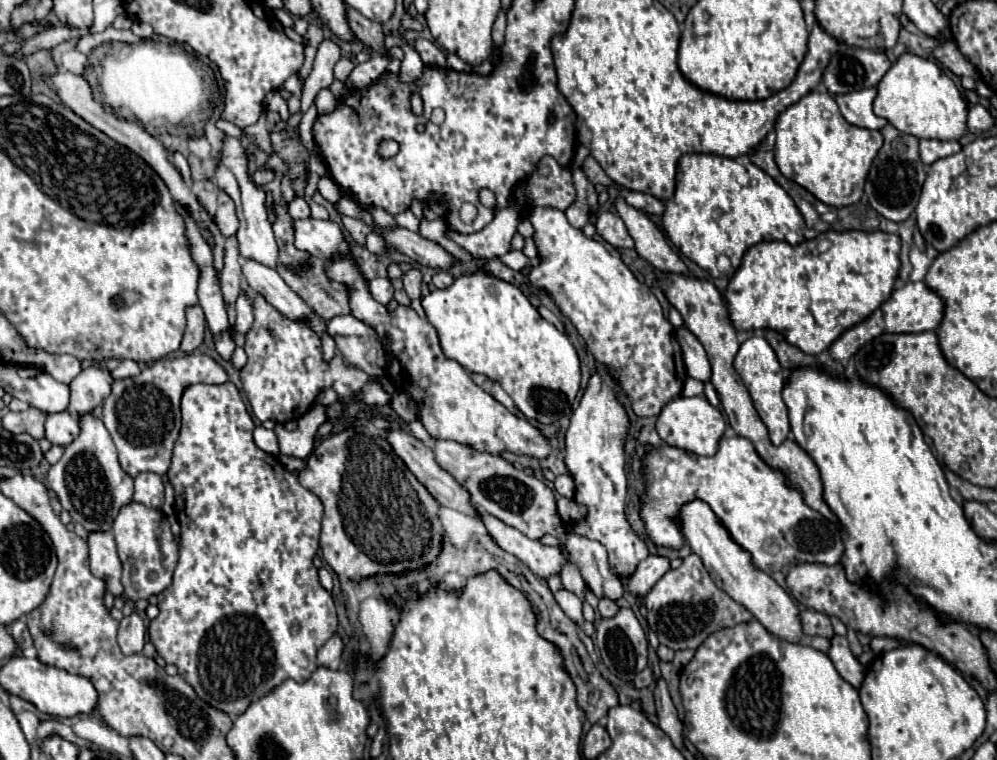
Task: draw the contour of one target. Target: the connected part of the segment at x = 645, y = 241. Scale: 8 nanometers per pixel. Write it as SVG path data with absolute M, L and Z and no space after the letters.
M623 196L615 198L615 208L617 208L617 214L623 218L631 238L635 240L635 250L641 258L649 260L649 264L659 272L687 274L687 266L671 250L663 232L653 224L653 220L647 214L627 204Z

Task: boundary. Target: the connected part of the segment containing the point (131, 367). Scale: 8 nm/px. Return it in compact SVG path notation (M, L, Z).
M123 360L115 370L113 378L129 378L133 374L139 374L139 364L135 360Z

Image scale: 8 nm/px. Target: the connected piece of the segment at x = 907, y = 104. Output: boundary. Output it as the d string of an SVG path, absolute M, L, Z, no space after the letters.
M901 54L897 62L889 68L889 72L881 78L877 86L877 98L873 102L873 112L893 124L897 130L905 134L913 134L915 138L937 138L937 140L959 140L967 130L967 100L957 90L955 82L931 60L915 56L915 54Z

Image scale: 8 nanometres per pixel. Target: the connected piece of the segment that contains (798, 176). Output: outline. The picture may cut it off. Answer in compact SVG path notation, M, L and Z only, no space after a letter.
M813 90L813 92L805 94L793 106L783 110L775 122L775 134L777 134L777 142L775 142L773 154L775 154L775 162L781 170L781 174L785 178L797 182L805 190L809 190L817 200L821 200L829 206L835 206L835 208L851 206L851 204L859 202L859 198L863 196L863 184L865 184L867 172L871 168L871 162L883 144L883 136L879 132L871 132L867 128L857 128L857 126L849 124L841 116L835 98L831 94L825 94L825 90Z

